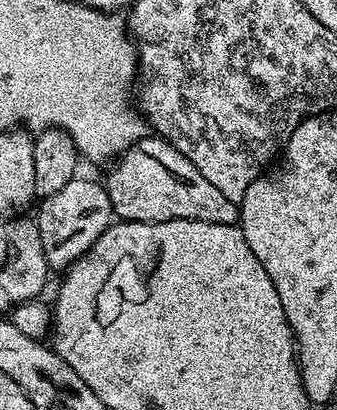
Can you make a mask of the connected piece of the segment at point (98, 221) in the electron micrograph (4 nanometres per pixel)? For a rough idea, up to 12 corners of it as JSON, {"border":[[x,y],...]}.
{"border":[[75,178],[37,205],[44,258],[65,270],[115,219],[105,183]]}

